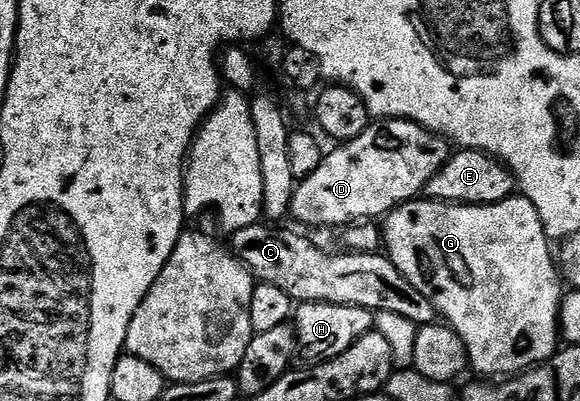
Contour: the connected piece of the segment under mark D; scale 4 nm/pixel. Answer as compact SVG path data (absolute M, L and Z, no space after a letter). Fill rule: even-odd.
M387 118L377 119L368 128L363 130L362 134L358 135L358 137L344 143L337 143L334 148L336 149L333 152L331 149L325 155L322 166L318 166L318 170L314 170L314 174L310 174L296 185L296 193L292 196L292 211L290 216L291 219L296 219L300 224L309 224L312 228L320 228L325 224L328 228L336 228L339 224L351 226L357 222L367 221L369 218L376 218L372 216L380 216L379 218L387 217L388 213L393 212L399 204L405 204L407 200L417 199L427 189L430 178L434 178L434 174L438 174L438 170L442 170L442 166L447 162L450 155L449 141L439 136L436 132L431 132L429 128L424 128L412 120L390 120Z

